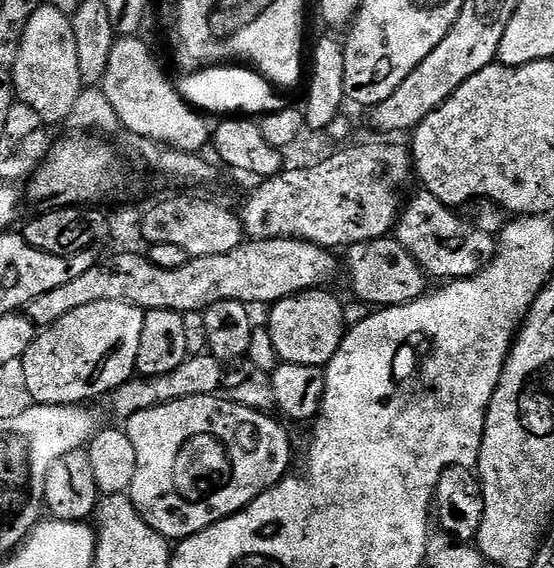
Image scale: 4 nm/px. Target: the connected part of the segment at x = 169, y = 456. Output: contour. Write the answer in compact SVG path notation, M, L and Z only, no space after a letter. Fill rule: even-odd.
M219 395L182 398L150 410L138 410L126 421L126 431L136 459L130 495L140 517L168 541L179 542L240 512L266 489L273 488L289 475L292 440L279 419L264 419L268 418Z

